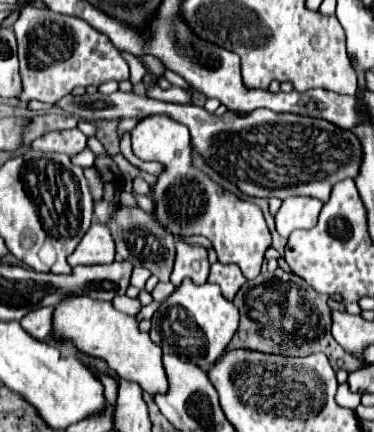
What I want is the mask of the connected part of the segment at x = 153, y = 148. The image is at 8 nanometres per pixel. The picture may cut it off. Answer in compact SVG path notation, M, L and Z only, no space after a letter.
M166 114L146 116L132 130L132 152L142 160L160 162L164 166L160 180L152 186L156 222L174 236L206 236L214 244L222 264L238 264L246 280L254 280L272 244L264 214L254 202L240 200L202 170L194 168L188 128Z

